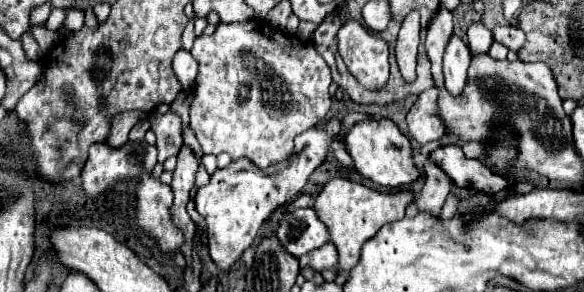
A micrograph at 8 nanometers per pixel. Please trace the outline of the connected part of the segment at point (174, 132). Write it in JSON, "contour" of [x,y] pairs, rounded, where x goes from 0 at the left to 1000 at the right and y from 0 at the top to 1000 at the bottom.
{"contour":[[[259,387],[255,394],[255,421],[259,442],[269,462],[269,510],[272,510],[272,558],[279,558],[286,538],[303,531],[310,497],[313,497],[313,469],[310,469],[310,408],[300,387]]]}

